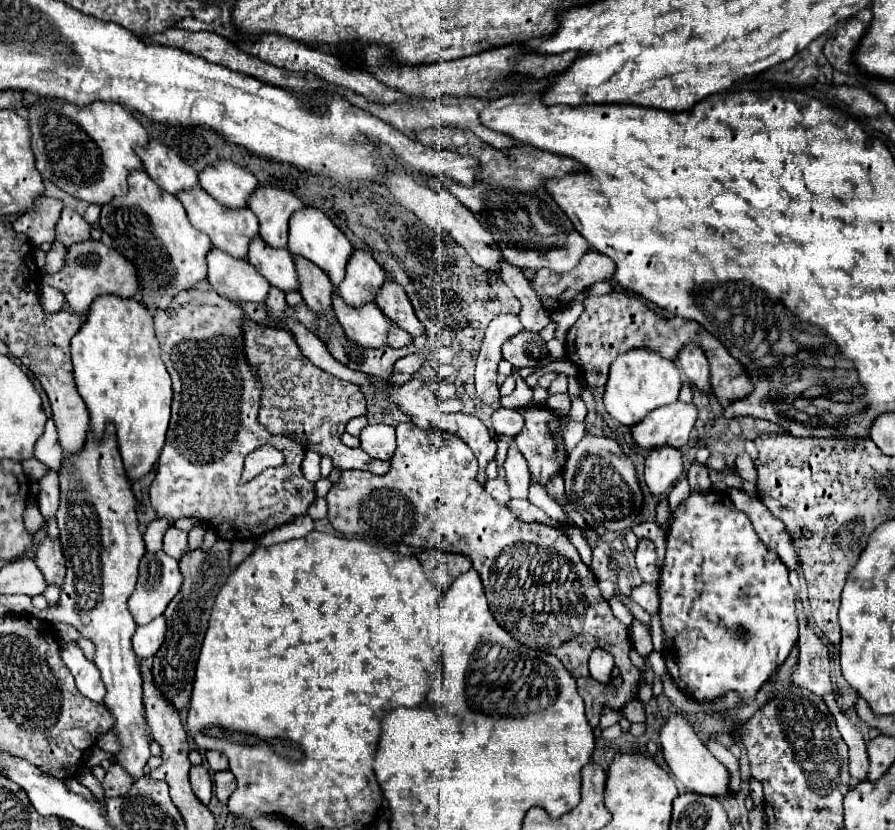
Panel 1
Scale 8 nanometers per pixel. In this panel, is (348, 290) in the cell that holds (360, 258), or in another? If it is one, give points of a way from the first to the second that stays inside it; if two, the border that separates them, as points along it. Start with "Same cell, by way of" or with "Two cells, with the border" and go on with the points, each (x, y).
Same cell, by way of (357, 274)

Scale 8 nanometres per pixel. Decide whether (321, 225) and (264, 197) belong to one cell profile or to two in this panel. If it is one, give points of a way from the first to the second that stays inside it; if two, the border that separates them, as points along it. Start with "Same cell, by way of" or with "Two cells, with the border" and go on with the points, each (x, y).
Two cells, with the border (287, 247), (289, 220), (292, 219), (292, 215), (296, 215), (296, 213), (300, 212), (304, 207)

